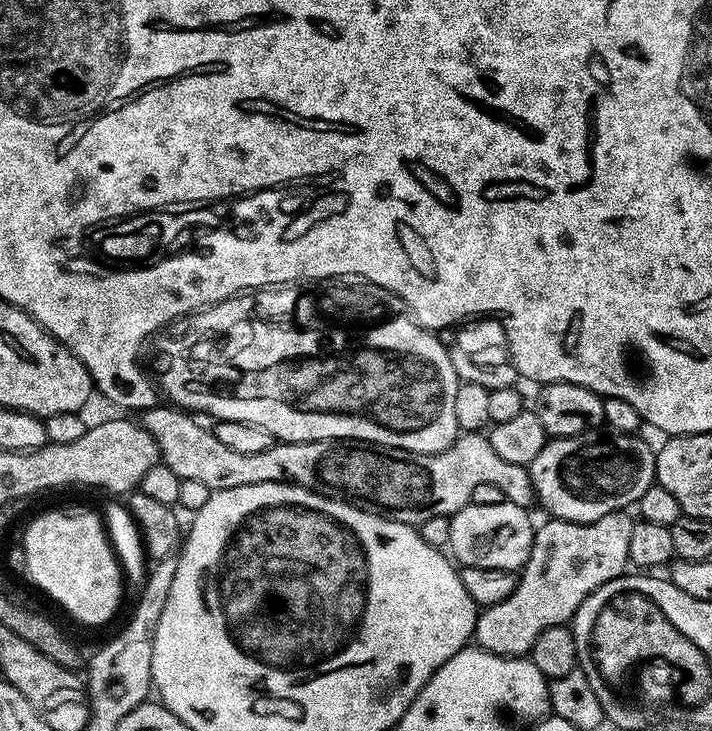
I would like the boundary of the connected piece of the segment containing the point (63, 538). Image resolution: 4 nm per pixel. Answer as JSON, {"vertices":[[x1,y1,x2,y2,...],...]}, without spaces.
{"vertices":[[44,512,28,524,22,543,26,552,27,579,32,579,46,595,57,600,70,615,84,624,104,624,120,604,122,569,106,531,105,521,92,512]]}

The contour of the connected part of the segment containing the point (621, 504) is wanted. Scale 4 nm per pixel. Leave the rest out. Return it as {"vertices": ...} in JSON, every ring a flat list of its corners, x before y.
{"vertices":[[593,430,577,436,557,436,542,446,538,458,530,465,532,486,536,491,539,507,548,511,549,517,589,524,611,512,627,509,627,504,635,505,646,494,646,490,656,479,656,452,641,437,626,432]]}

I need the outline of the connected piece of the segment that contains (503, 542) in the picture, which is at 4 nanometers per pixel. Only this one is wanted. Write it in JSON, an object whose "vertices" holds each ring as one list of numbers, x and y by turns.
{"vertices":[[503,500,494,506,467,504,450,517,450,538,447,547,452,548,451,555,465,568,478,566,516,572,524,567,532,549,534,523,532,524,528,515,529,509,514,506,509,500]]}

